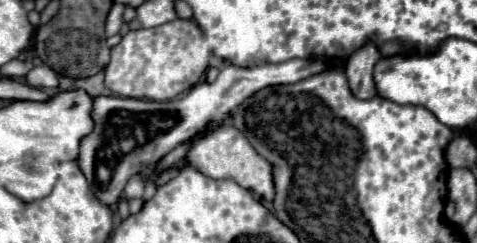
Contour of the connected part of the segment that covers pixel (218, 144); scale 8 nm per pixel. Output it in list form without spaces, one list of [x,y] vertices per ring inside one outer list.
[[[223,123],[215,131],[199,137],[191,145],[191,149],[187,153],[187,161],[189,161],[189,165],[197,167],[203,175],[207,175],[211,179],[233,179],[241,187],[247,187],[249,191],[257,193],[265,201],[273,201],[273,197],[275,197],[271,163],[265,157],[259,157],[259,153],[255,153],[255,149],[251,149],[251,143],[247,141],[247,137],[243,137],[243,133],[239,133],[239,129],[235,129],[235,125],[231,125],[231,123]]]

